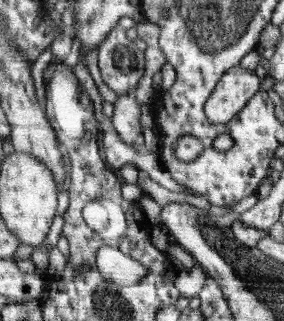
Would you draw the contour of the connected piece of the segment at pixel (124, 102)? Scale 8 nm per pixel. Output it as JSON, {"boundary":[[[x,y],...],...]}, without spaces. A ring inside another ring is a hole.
{"boundary":[[[119,94],[114,104],[113,116],[110,118],[113,127],[120,138],[135,148],[135,151],[143,151],[143,132],[139,118],[141,117],[140,103],[133,94]]]}

